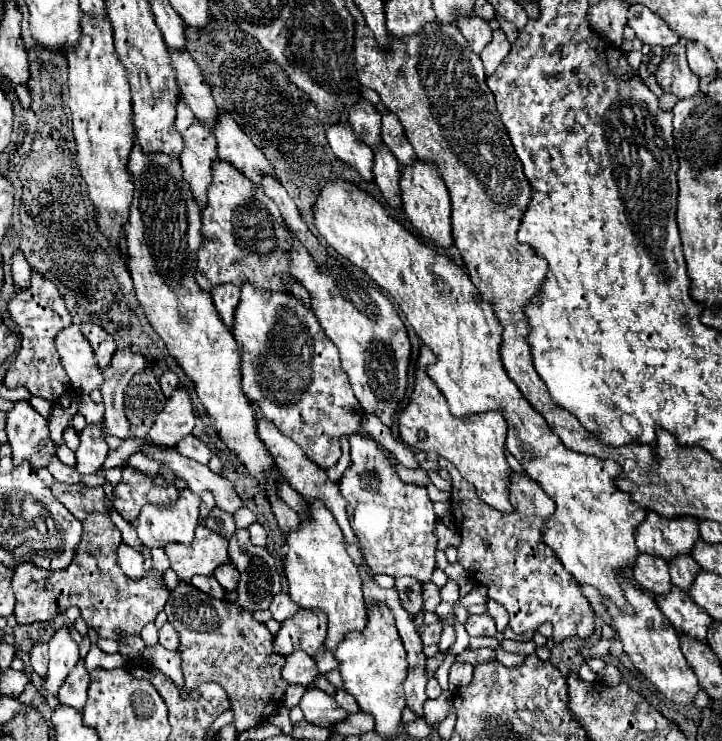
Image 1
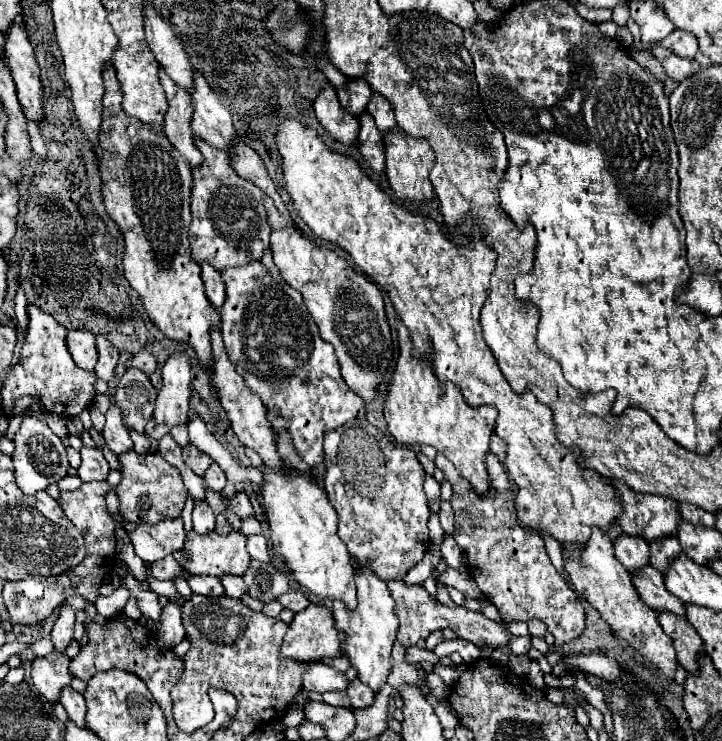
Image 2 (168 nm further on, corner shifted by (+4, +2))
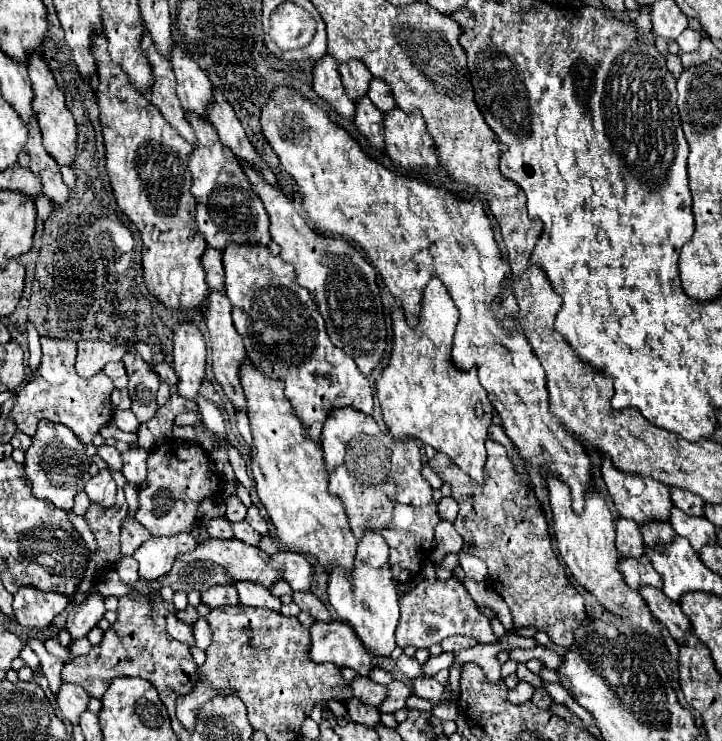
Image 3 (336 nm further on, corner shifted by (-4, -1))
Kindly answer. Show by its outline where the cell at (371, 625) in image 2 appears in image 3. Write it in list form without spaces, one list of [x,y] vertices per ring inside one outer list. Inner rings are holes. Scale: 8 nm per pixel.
[[[368,531],[364,539],[358,543],[354,571],[348,585],[346,585],[346,575],[348,573],[340,569],[332,571],[330,575],[328,595],[332,607],[336,609],[338,617],[342,621],[348,621],[348,625],[356,631],[368,653],[372,653],[374,657],[388,657],[396,649],[394,633],[400,621],[400,611],[398,611],[396,583],[392,579],[392,571],[388,563],[388,545],[378,533]]]

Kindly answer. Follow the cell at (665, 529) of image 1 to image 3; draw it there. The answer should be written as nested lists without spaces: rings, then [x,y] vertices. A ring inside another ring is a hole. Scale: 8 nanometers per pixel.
[[[602,457],[602,479],[608,487],[608,493],[614,501],[620,517],[636,521],[638,527],[644,527],[644,525],[654,523],[654,521],[670,523],[670,509],[674,505],[670,499],[670,489],[664,483],[654,481],[650,477],[640,477],[640,475],[618,471],[612,467],[612,461],[608,457]]]

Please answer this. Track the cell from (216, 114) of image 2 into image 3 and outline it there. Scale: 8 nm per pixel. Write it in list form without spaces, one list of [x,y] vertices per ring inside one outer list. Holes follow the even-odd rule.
[[[178,45],[172,51],[172,69],[176,73],[176,91],[178,99],[186,113],[196,113],[204,121],[208,121],[208,109],[214,101],[214,85],[206,77],[206,73],[188,59]]]

